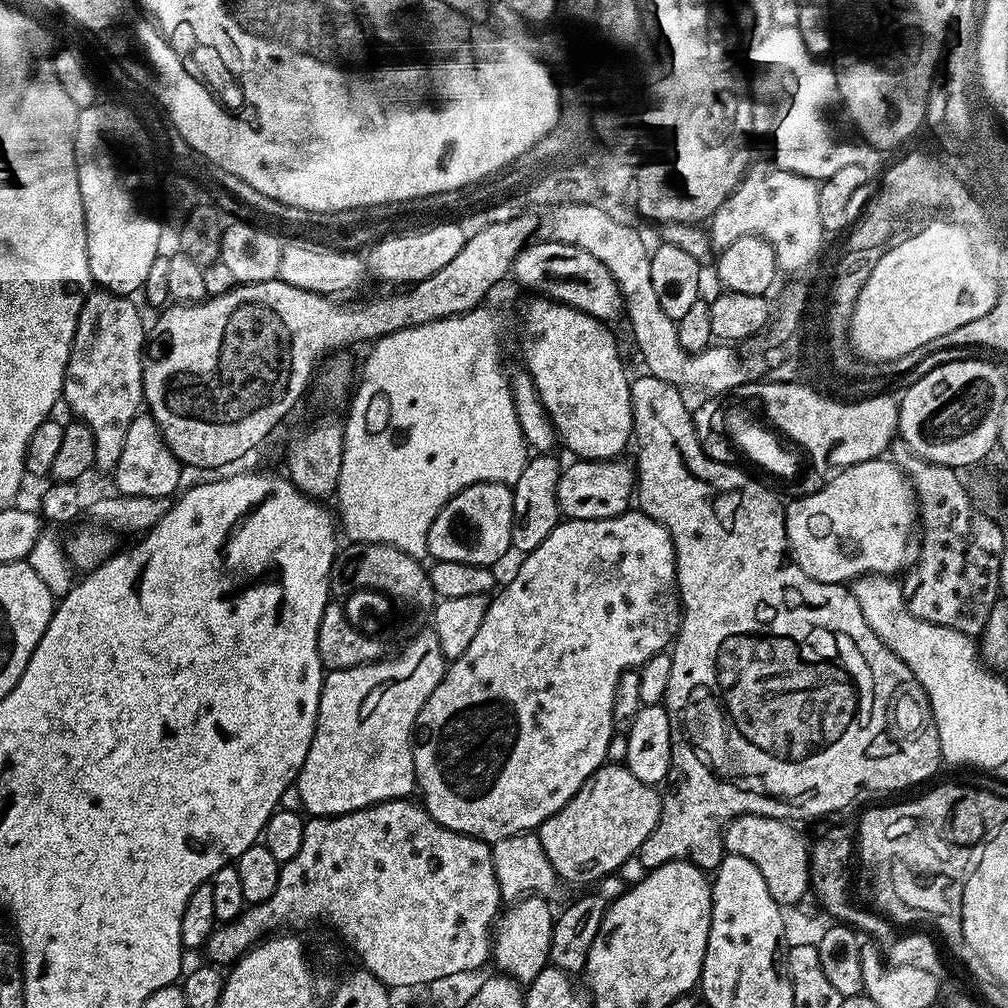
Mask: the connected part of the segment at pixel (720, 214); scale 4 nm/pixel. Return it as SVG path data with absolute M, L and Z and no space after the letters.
M765 158L751 165L740 184L718 206L706 231L711 237L713 249L722 250L743 236L761 236L776 255L776 266L781 273L803 273L804 267L815 258L824 244L826 233L818 214L819 183L802 174L784 170Z

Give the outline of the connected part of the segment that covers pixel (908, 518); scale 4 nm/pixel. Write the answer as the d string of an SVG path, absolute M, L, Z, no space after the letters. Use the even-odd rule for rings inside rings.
M877 458L841 468L829 484L809 496L800 496L784 513L791 559L810 578L827 584L847 585L858 576L879 574L892 576L909 567L908 539L914 536L918 524L918 504L908 483L908 477L891 459Z

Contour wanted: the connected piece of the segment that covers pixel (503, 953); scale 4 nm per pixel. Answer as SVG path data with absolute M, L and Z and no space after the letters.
M525 896L517 900L509 910L501 911L495 925L492 938L491 959L501 973L512 977L517 984L527 986L544 968L549 967L550 946L552 945L552 925L554 911L547 899L542 896Z

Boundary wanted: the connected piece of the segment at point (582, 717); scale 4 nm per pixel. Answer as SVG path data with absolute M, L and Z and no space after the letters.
M629 510L621 516L601 520L561 519L556 528L550 530L546 542L539 544L521 560L524 561L513 574L512 581L491 597L486 618L482 618L482 627L478 634L474 634L474 642L470 642L466 654L447 665L442 682L438 682L434 694L426 698L414 729L412 746L418 792L424 795L423 807L442 827L489 842L539 829L540 823L562 810L562 806L574 798L586 778L594 775L605 763L606 748L613 734L612 711L618 678L625 670L639 670L646 661L654 658L654 654L665 651L680 631L682 615L680 593L676 587L676 551L672 539L668 531L645 512Z

